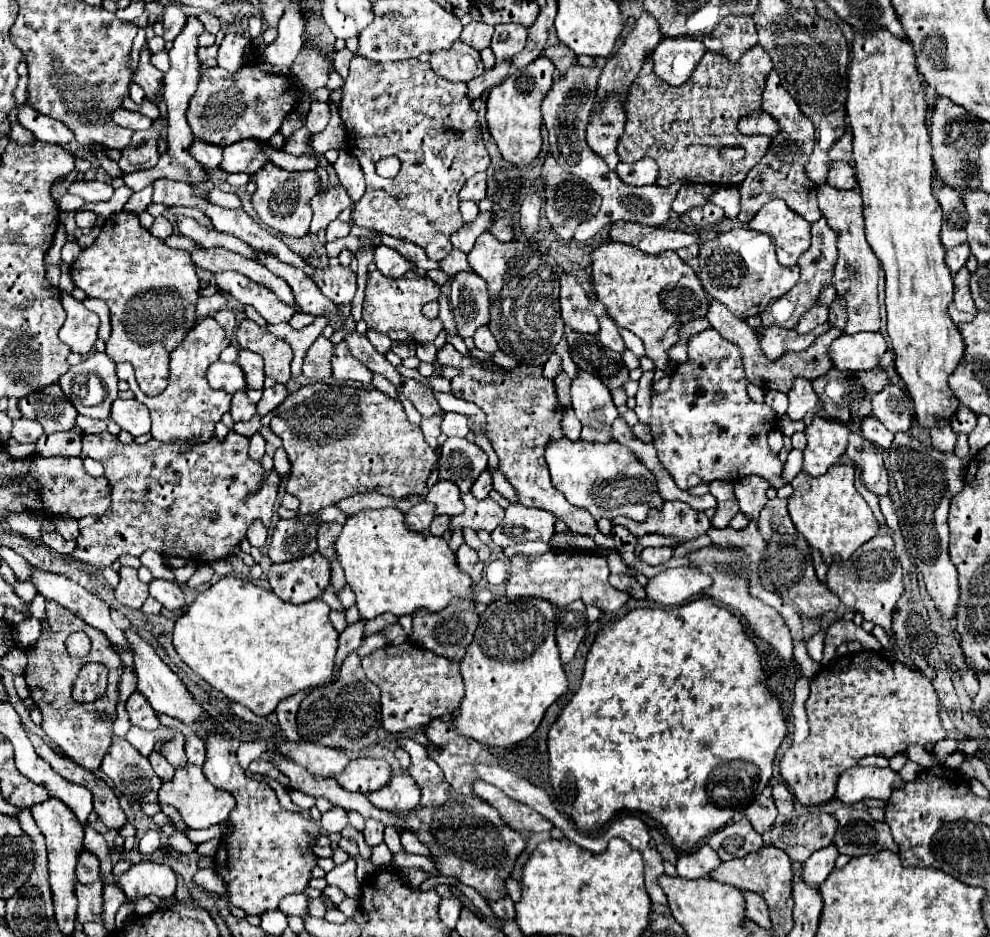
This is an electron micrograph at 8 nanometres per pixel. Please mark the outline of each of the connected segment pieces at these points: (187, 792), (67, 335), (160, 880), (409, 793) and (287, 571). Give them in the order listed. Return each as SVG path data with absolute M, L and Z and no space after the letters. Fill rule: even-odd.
M193 764L177 768L173 780L163 782L163 786L159 790L159 802L175 806L189 828L209 828L209 826L215 826L219 822L227 820L229 812L235 808L235 798L227 790L215 788L211 782L207 782L207 778L203 776L201 768L193 766Z
M61 290L61 302L67 312L67 320L63 328L59 330L61 342L65 342L73 352L85 356L93 350L93 344L97 340L97 328L99 328L99 316L89 312L79 300L71 296L71 292Z
M149 860L133 864L123 874L103 874L103 884L115 884L119 886L127 898L137 896L149 896L155 894L159 898L167 898L175 894L175 872L169 866L155 864Z
M407 772L395 774L383 790L368 794L369 801L378 809L408 813L419 806L419 788Z
M313 552L307 558L273 564L269 574L271 590L287 602L305 604L321 598L331 582L331 564L321 552Z

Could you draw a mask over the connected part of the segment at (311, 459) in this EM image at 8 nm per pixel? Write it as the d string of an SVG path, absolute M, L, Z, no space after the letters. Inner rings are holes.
M311 384L303 386L297 392L289 394L277 408L271 420L271 430L283 440L283 448L289 454L291 476L287 480L287 494L299 498L301 514L315 514L325 506L337 504L341 498L375 490L385 496L407 496L421 494L425 496L427 478L437 464L437 452L431 448L421 428L413 426L399 400L387 398L379 390L355 388L355 386L327 386Z

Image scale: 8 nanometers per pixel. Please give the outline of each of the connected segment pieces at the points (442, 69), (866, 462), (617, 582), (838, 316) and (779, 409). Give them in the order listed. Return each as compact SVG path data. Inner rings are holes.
M461 40L451 46L451 50L437 50L429 60L435 74L447 78L449 82L469 82L483 72L483 62L477 50L463 44Z
M851 434L847 444L847 456L861 466L861 482L875 494L887 494L889 476L883 466L881 450L867 442L861 434Z
M611 574L611 576L609 576L609 582L611 582L611 586L615 586L617 590L627 592L627 594L633 596L633 598L645 598L643 586L639 586L639 582L637 582L633 576L629 576L629 574Z
M835 300L829 308L829 324L835 328L845 328L845 310L841 310L839 300Z
M767 392L765 394L765 402L777 412L777 416L783 416L785 410L787 410L787 394L781 394L781 392Z

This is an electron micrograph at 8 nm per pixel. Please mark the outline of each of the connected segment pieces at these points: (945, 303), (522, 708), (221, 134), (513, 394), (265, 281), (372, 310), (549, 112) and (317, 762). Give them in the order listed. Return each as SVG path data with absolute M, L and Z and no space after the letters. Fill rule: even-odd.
M887 30L855 34L851 64L847 72L849 96L845 110L849 128L853 132L855 172L863 182L859 190L865 204L865 234L885 272L887 332L895 352L895 368L907 386L907 396L915 404L915 420L923 428L933 428L941 420L953 420L957 408L961 406L959 398L951 394L951 386L947 386L947 376L951 376L951 370L959 366L959 358L963 358L965 346L947 310L953 298L953 276L945 266L945 248L939 240L941 206L931 194L933 158L931 140L925 126L925 92L919 80L911 44L891 36Z
M497 598L481 614L473 642L467 646L461 660L461 676L465 682L465 698L453 714L455 730L463 736L475 738L485 746L509 748L527 740L543 720L545 710L567 692L567 676L559 660L555 644L555 612L547 600L539 598Z
M247 63L235 74L215 66L207 70L191 98L187 122L197 138L215 146L229 146L245 138L269 140L279 130L283 118L297 106L297 96L299 90L289 78L265 72L257 64Z
M445 344L439 350L439 364L449 364L459 370L459 374L451 378L453 394L457 398L477 404L485 412L487 424L483 426L483 432L489 438L495 454L499 456L499 470L517 490L519 502L523 506L533 506L533 508L543 508L553 512L573 532L589 534L601 548L615 548L609 536L599 534L593 516L587 510L569 504L567 498L551 484L543 450L547 442L563 438L561 432L563 406L557 400L553 380L543 376L543 366L519 364L515 368L499 366L499 370L495 370L489 364L479 364L473 358L461 356L461 352L455 350L451 344Z
M195 246L195 250L191 252L191 258L193 258L193 264L199 266L199 268L205 268L213 274L219 274L219 272L239 272L267 288L271 288L285 304L291 304L291 306L297 306L293 294L291 294L291 288L289 284L275 276L273 272L269 272L265 266L259 266L257 262L251 262L249 258L241 256L241 254L235 254L235 252L229 252L221 246L213 246L213 248L201 248L201 246Z
M379 270L371 272L365 288L363 302L363 320L369 328L375 328L387 334L391 340L405 342L429 342L435 340L441 332L441 320L429 320L421 314L423 304L435 302L441 294L441 286L437 286L429 276L419 276L415 270L409 270L403 278L387 278Z
M573 64L563 78L553 82L551 90L545 94L541 102L541 114L543 114L543 124L549 134L549 148L557 164L579 178L583 178L587 184L593 186L593 190L601 196L601 208L599 212L589 220L583 222L575 230L575 240L577 242L587 242L607 226L611 226L617 220L627 220L627 222L637 222L643 226L665 226L669 220L671 204L677 196L679 189L684 186L693 186L693 182L673 182L671 186L661 188L657 184L647 184L647 186L629 186L619 180L619 176L607 168L607 164L587 146L585 142L585 128L589 122L589 114L593 110L593 104L597 100L597 82L599 82L601 70L597 66L581 66Z
M281 742L275 750L277 754L283 754L283 758L291 758L295 764L303 766L315 776L331 776L343 772L343 768L349 764L349 758L335 748L319 746L313 742Z

